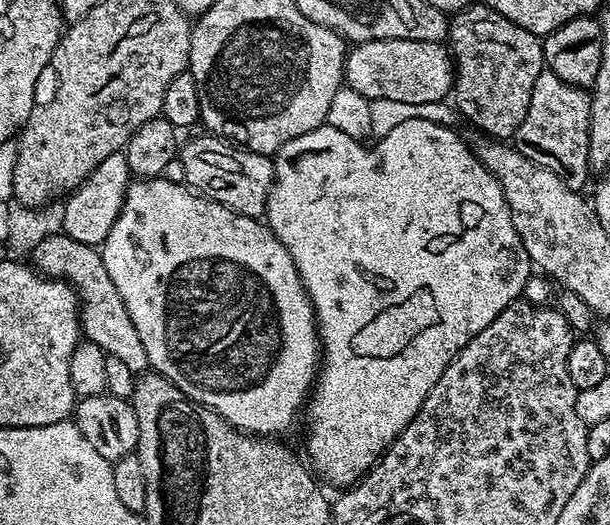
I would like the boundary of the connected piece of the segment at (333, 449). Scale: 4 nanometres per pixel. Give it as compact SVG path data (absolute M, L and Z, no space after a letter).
M405 118L395 123L374 146L365 145L369 144L328 124L303 132L303 136L295 136L295 140L287 140L273 158L273 187L263 215L273 235L281 239L287 252L291 252L291 260L297 262L301 282L313 300L321 355L313 389L307 399L307 414L309 410L313 423L309 426L305 446L309 449L308 461L312 469L321 470L320 477L326 483L329 481L333 486L341 486L337 488L352 487L369 473L386 448L401 435L403 428L411 424L423 400L439 376L443 376L454 356L475 336L479 336L482 326L495 320L497 311L524 295L525 285L535 270L527 256L527 248L523 248L523 240L519 240L519 232L515 232L515 224L511 224L511 208L507 208L507 196L503 196L499 180L487 172L484 164L473 155L470 143L461 142L455 131L429 118Z

